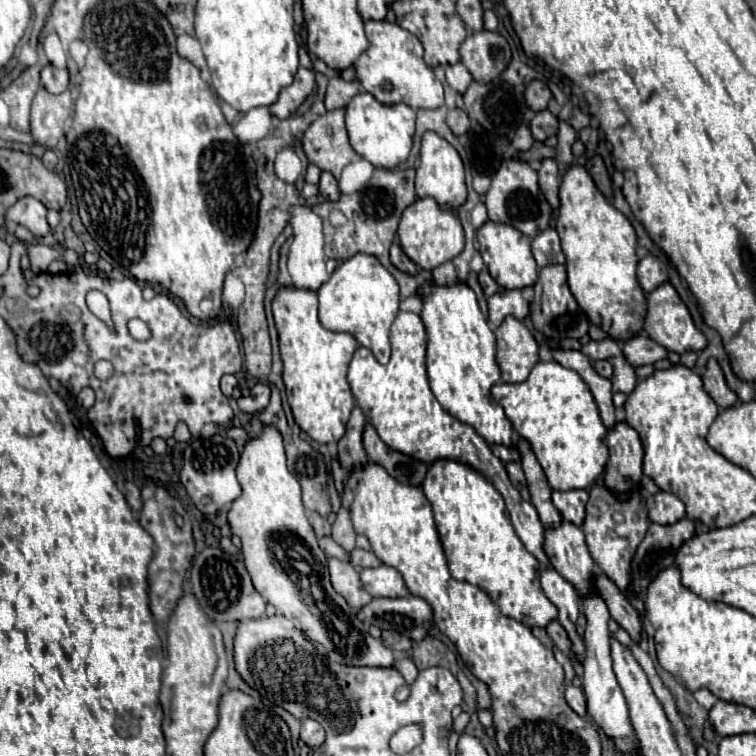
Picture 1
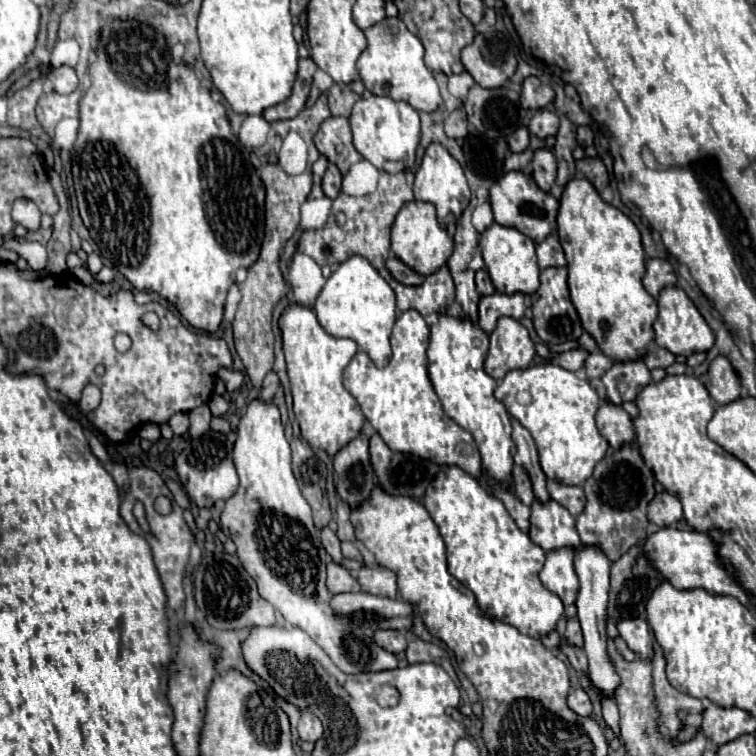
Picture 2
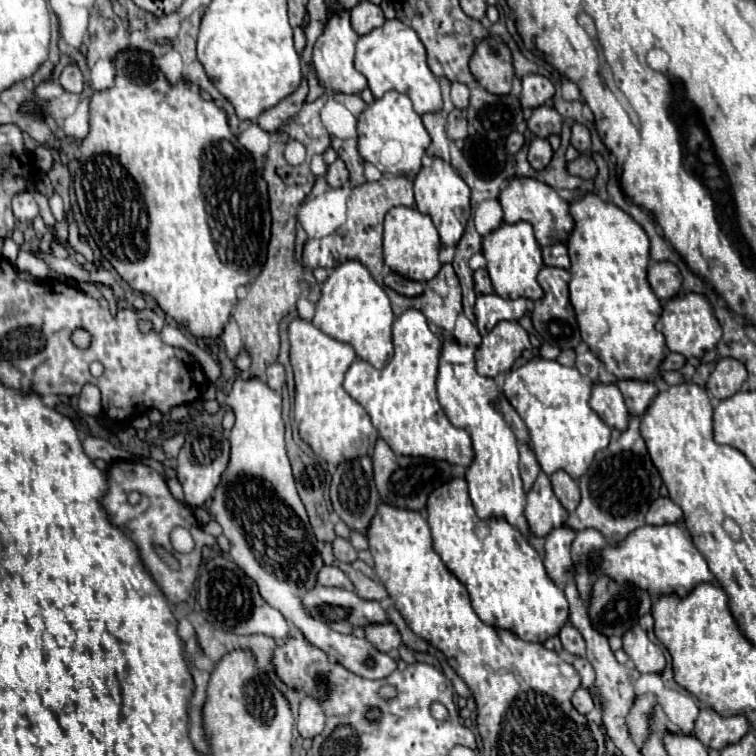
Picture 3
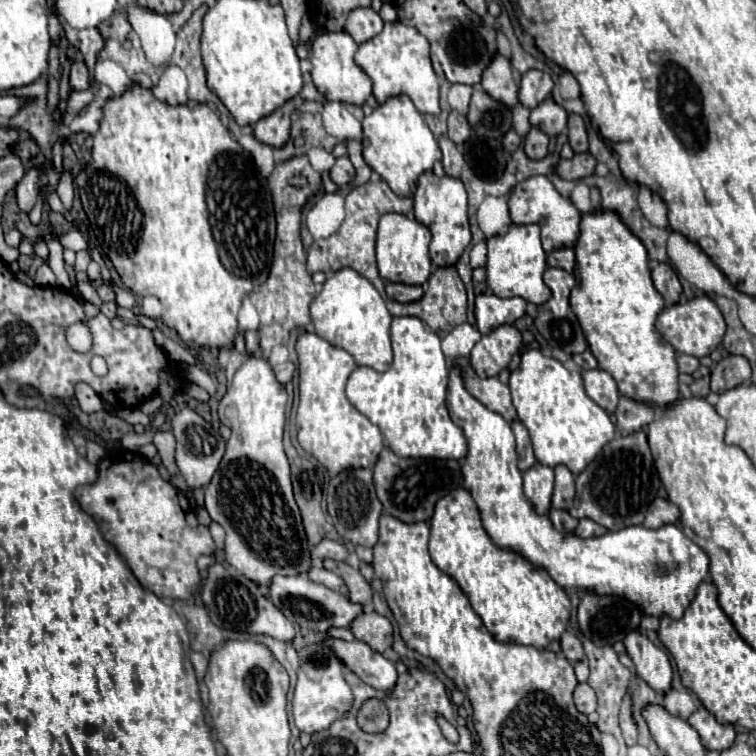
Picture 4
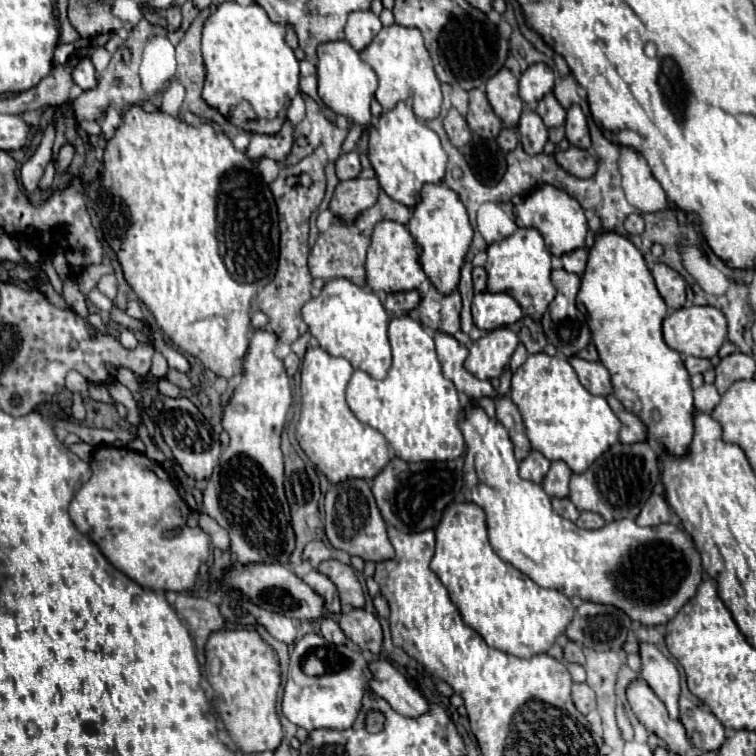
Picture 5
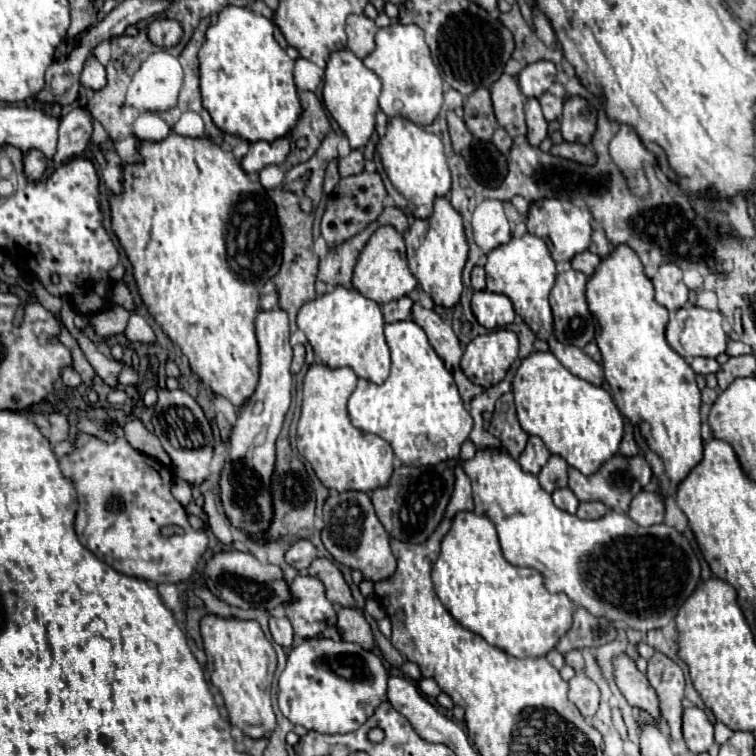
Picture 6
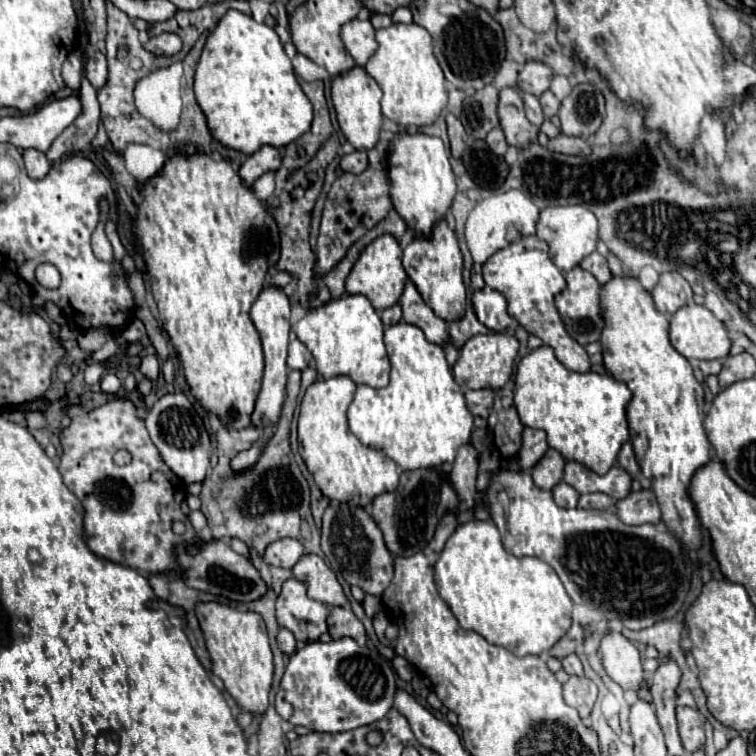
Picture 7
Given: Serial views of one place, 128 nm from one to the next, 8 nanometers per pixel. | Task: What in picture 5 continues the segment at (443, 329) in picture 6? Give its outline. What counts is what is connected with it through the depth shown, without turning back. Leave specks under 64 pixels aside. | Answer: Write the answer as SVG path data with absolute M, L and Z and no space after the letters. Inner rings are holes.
M436 332L436 350L438 358L442 362L444 376L454 382L458 392L464 392L466 396L480 400L480 398L498 398L498 390L492 386L490 380L478 380L464 368L464 360L468 356L468 348L460 346L454 336Z

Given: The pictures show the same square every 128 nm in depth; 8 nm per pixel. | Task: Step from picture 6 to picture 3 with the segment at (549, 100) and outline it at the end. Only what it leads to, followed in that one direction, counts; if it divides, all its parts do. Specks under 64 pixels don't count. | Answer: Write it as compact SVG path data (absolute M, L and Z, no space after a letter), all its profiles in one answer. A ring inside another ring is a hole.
M544 104L532 112L532 116L528 118L528 128L538 138L548 138L552 134L560 134L562 116L552 106Z

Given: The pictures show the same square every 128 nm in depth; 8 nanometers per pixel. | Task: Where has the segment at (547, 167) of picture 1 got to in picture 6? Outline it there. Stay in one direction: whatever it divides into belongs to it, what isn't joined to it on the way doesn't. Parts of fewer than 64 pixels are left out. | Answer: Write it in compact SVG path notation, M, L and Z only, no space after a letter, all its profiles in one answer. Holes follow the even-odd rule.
M536 98L528 100L524 106L524 114L526 114L526 124L528 124L528 142L532 144L532 148L538 148L540 142L548 136L548 122L542 116L540 104Z

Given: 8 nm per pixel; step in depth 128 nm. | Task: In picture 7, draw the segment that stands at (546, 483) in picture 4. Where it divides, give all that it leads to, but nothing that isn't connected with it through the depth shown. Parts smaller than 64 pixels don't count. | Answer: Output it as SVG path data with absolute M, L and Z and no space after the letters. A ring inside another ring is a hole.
M524 428L522 434L522 448L518 452L518 464L524 472L530 472L536 462L540 460L540 456L544 456L544 452L548 450L546 444L546 434L542 430L532 430L532 428Z

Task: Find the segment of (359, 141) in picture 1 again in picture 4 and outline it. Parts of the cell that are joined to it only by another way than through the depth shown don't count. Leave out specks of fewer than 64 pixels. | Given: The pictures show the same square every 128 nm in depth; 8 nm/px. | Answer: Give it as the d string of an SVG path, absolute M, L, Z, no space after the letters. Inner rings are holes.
M404 94L388 98L384 104L376 106L372 114L368 114L362 120L364 136L362 136L362 154L366 164L376 170L382 180L388 182L388 186L398 196L412 196L416 190L416 180L422 172L430 170L434 162L442 158L442 152L430 132L430 128L424 122L424 116L418 114L412 100Z

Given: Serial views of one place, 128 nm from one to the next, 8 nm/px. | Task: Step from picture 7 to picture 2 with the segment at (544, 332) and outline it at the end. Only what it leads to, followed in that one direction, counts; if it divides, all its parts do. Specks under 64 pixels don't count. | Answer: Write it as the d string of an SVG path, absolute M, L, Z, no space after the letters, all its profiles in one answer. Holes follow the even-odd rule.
M494 222L490 228L486 228L480 234L480 248L482 248L482 258L484 258L486 270L490 274L490 280L496 286L498 292L504 292L504 294L516 294L516 292L532 294L532 292L538 290L540 268L536 264L534 242L528 236L520 234L514 228L504 228L504 226ZM604 402L600 406L596 414L596 426L614 450L622 448L624 444L634 444L636 440L632 418L612 402Z

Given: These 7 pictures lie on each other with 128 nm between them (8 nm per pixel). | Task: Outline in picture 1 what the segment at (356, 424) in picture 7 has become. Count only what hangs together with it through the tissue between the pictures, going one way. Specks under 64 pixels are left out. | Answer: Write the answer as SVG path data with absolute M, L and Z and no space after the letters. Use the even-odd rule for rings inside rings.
M400 312L392 324L390 340L392 358L386 366L382 366L364 346L360 346L350 360L352 374L348 368L348 382L352 382L352 394L364 416L392 450L408 454L426 464L432 464L440 458L460 460L462 464L468 464L482 472L502 494L514 530L526 550L532 552L532 556L536 556L540 564L546 564L550 568L548 556L544 556L544 526L536 514L536 508L520 498L520 492L510 484L502 462L492 456L486 440L472 426L460 424L454 416L450 416L434 398L426 374L426 332L420 316L414 312Z

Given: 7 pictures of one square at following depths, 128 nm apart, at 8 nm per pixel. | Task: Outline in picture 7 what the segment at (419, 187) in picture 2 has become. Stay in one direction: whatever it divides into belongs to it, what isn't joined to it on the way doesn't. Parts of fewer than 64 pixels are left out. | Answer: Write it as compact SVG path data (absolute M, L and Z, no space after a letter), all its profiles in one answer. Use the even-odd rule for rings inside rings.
M438 220L428 238L414 238L412 244L404 248L402 264L408 278L414 282L420 296L434 310L436 316L440 316L442 320L458 320L464 316L466 288L462 282L462 252L456 234L446 220Z

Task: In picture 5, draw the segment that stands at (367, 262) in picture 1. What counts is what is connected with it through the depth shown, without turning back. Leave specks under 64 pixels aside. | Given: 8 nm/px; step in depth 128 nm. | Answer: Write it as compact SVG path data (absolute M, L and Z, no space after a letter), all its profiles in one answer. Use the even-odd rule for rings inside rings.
M332 278L324 284L318 298L312 298L302 308L302 318L316 342L332 356L344 356L356 370L368 372L372 378L384 378L392 364L388 342L388 312L380 298L364 286L344 278Z

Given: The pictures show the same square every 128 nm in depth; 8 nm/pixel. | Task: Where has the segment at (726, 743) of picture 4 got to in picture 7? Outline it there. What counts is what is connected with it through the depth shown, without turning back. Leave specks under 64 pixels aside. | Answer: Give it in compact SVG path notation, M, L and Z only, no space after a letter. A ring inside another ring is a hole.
M678 706L676 708L676 718L678 718L678 730L680 730L680 738L684 748L692 754L700 748L704 748L704 716L694 710L694 708L686 708L686 706Z

